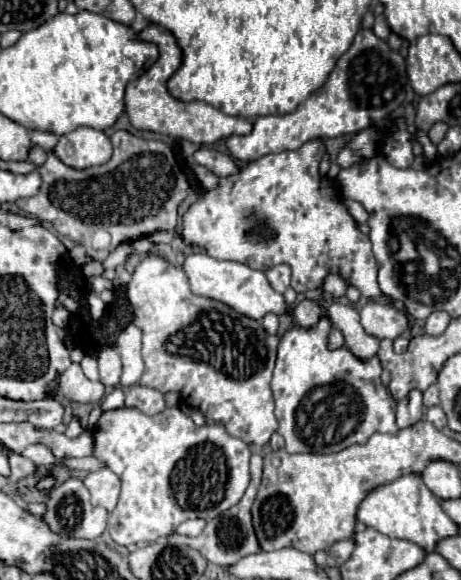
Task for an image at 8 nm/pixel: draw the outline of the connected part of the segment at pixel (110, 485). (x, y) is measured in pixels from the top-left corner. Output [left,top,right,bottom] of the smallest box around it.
[84,469,120,513]

